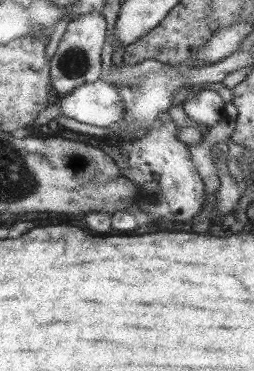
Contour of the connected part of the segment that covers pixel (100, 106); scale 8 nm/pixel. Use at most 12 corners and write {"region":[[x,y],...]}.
{"region":[[98,79],[59,97],[61,116],[109,128],[121,91]]}

